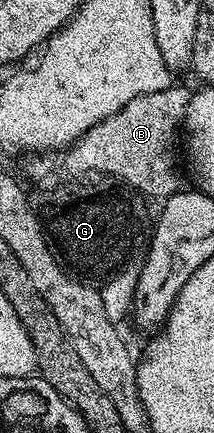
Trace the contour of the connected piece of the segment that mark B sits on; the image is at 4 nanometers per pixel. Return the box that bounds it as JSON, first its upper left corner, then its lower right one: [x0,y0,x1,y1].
[27,85,192,201]

